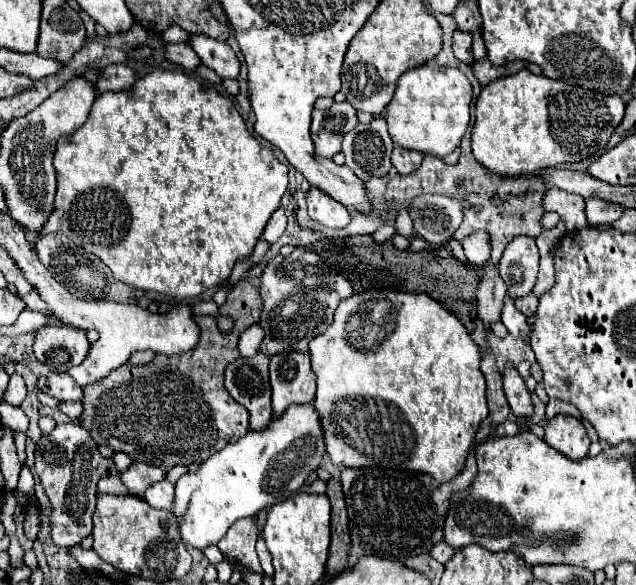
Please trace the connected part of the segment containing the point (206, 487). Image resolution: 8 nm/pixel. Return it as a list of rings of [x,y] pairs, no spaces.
[[[313,403],[309,405],[289,405],[287,411],[281,417],[275,417],[265,429],[261,431],[249,431],[245,437],[225,445],[221,451],[217,451],[213,457],[209,457],[199,471],[185,473],[175,483],[175,507],[173,513],[179,519],[181,525],[181,537],[191,547],[203,551],[209,545],[217,545],[221,537],[227,533],[227,529],[241,517],[257,515],[263,509],[273,507],[279,501],[289,499],[289,495],[297,493],[307,477],[321,467],[325,451],[325,437],[321,427],[321,415],[315,409]]]

